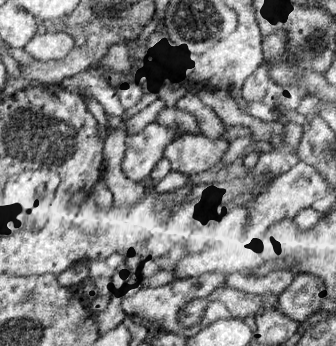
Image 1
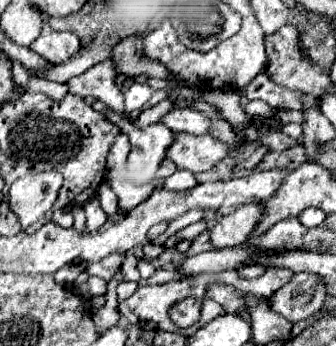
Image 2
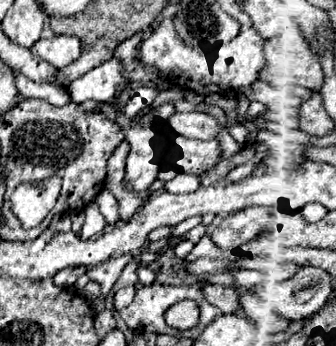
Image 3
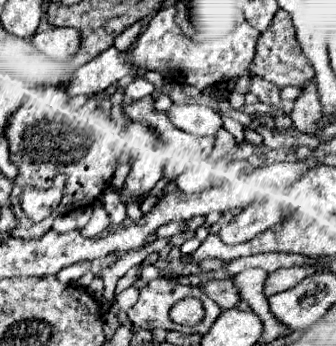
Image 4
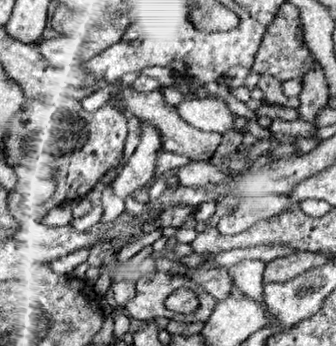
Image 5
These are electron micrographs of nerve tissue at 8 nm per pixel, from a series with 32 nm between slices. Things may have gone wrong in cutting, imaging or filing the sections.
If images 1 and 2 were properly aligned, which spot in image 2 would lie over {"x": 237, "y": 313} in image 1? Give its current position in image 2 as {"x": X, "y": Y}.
{"x": 233, "y": 312}

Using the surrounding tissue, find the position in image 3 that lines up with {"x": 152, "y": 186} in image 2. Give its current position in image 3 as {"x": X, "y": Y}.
{"x": 151, "y": 190}

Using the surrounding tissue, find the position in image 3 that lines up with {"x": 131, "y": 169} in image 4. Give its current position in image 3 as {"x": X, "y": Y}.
{"x": 125, "y": 172}

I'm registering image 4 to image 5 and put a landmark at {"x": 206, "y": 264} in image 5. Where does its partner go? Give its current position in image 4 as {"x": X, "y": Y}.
{"x": 209, "y": 272}

